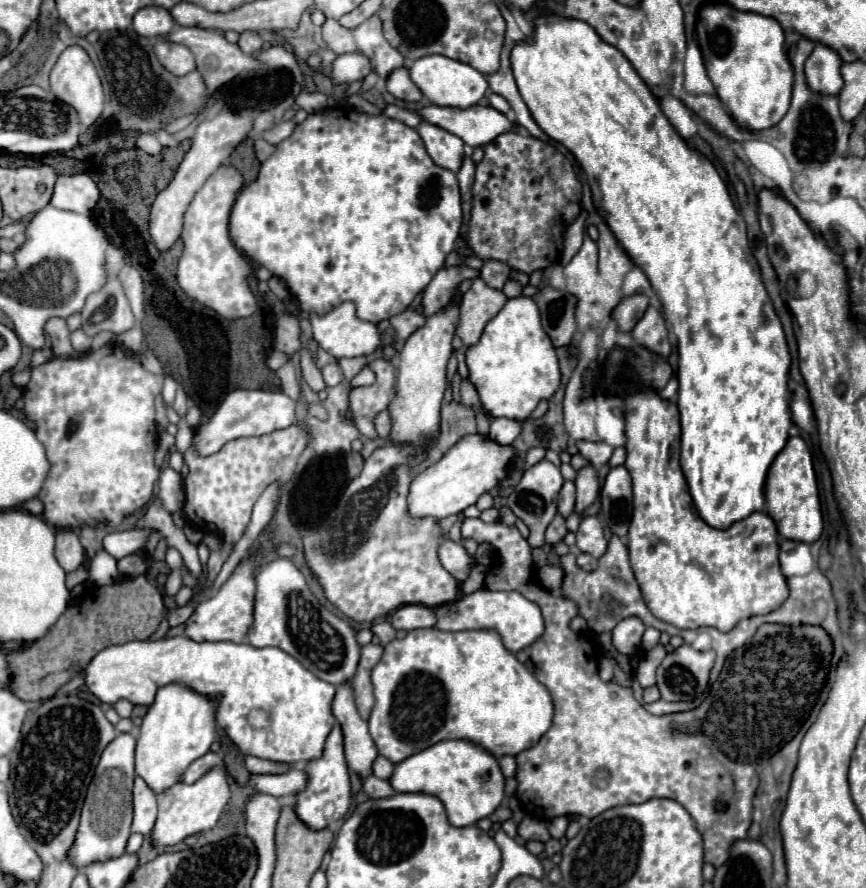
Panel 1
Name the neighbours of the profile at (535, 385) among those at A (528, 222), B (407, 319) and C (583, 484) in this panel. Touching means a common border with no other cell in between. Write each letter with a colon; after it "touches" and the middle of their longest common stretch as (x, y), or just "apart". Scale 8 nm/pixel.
A: apart
B: apart
C: apart

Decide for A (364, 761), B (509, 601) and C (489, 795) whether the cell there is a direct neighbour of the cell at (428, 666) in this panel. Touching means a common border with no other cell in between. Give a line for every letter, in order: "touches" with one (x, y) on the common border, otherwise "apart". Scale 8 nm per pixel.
A: touches (372, 738)
B: touches (480, 629)
C: touches (451, 739)

